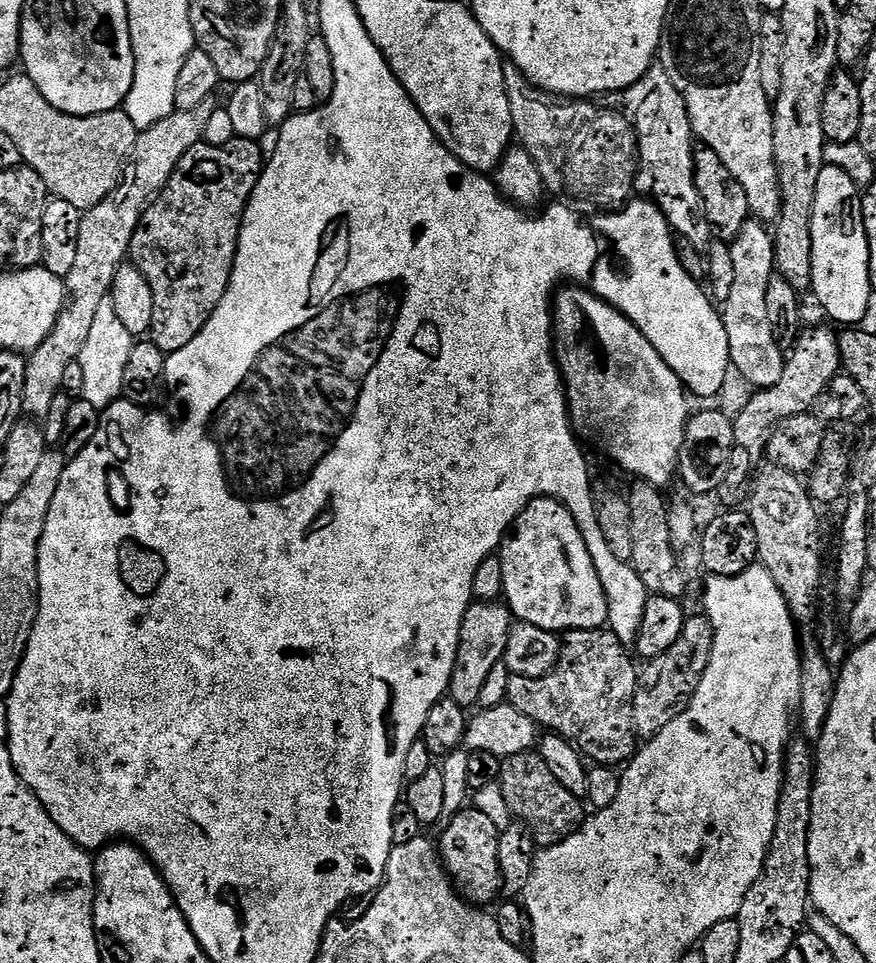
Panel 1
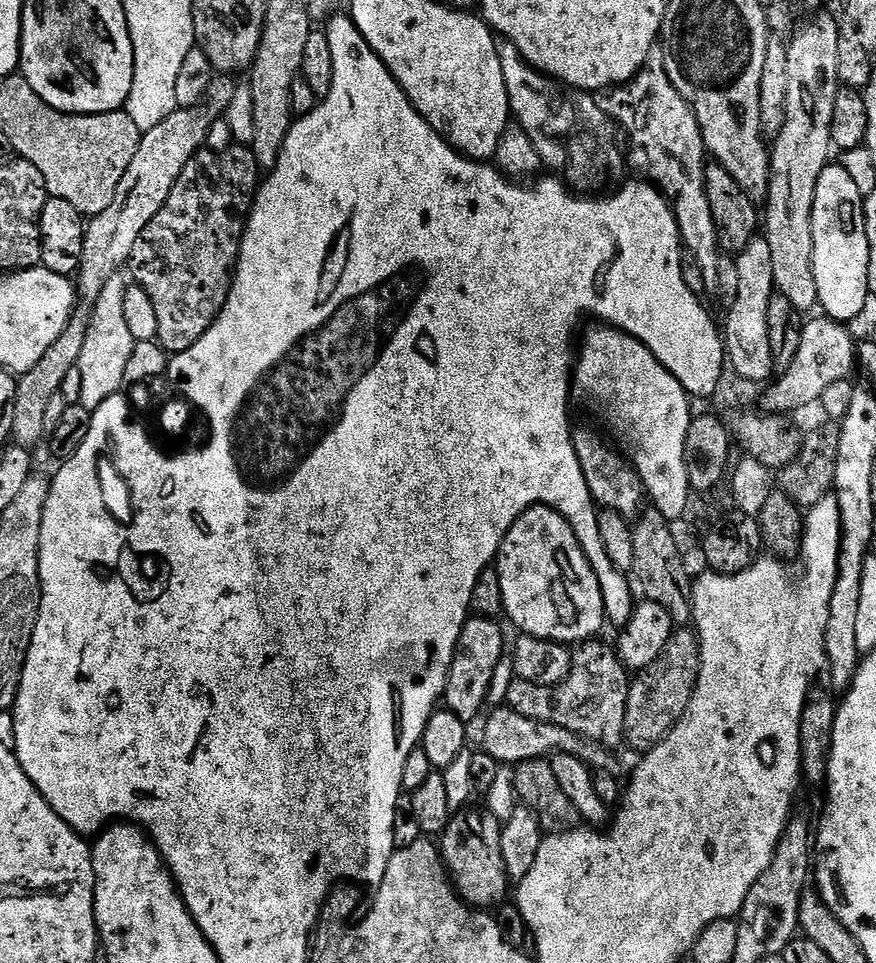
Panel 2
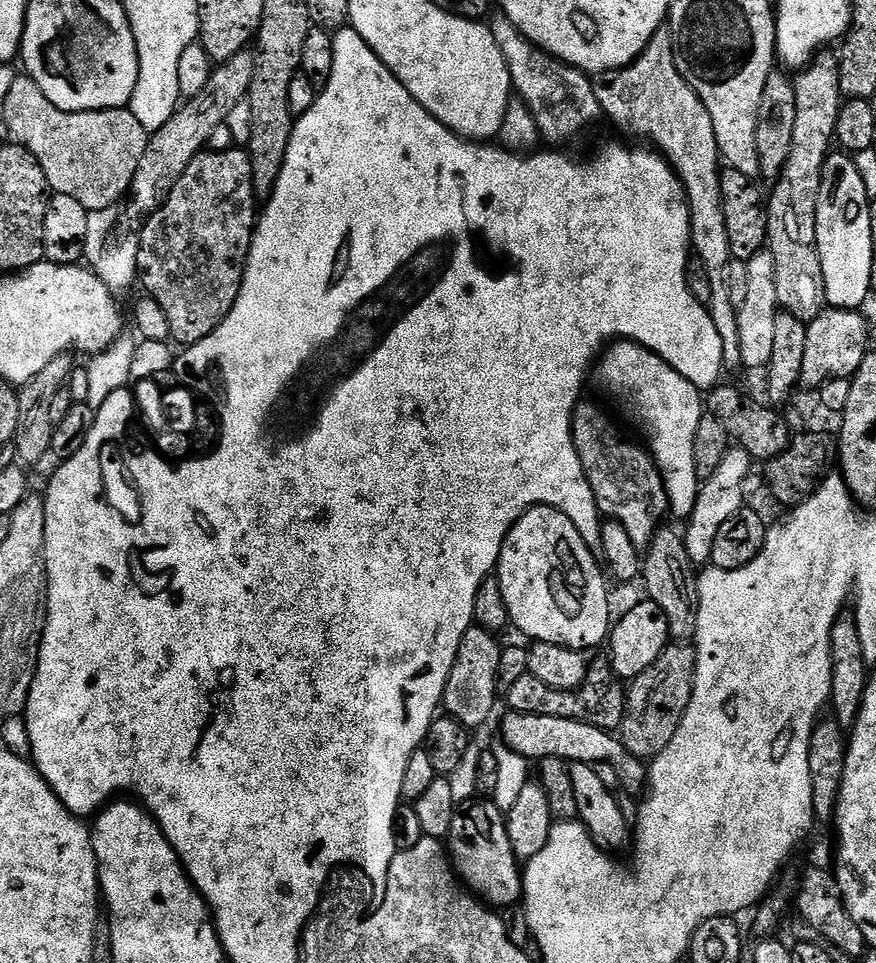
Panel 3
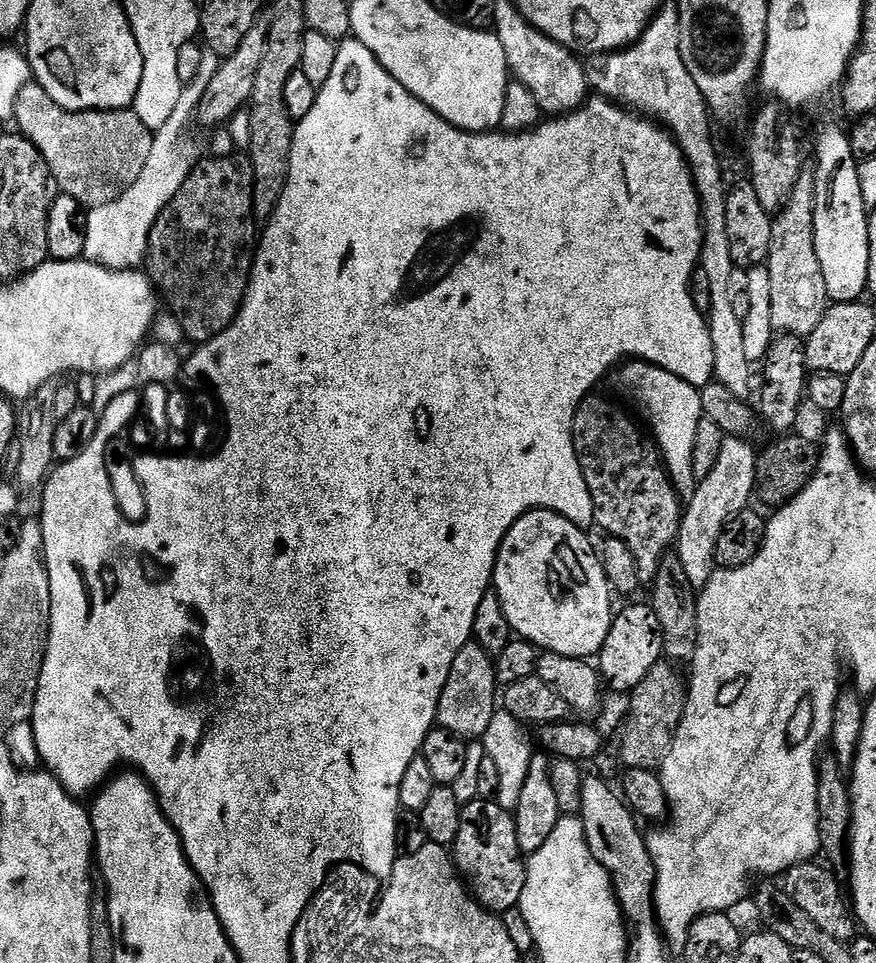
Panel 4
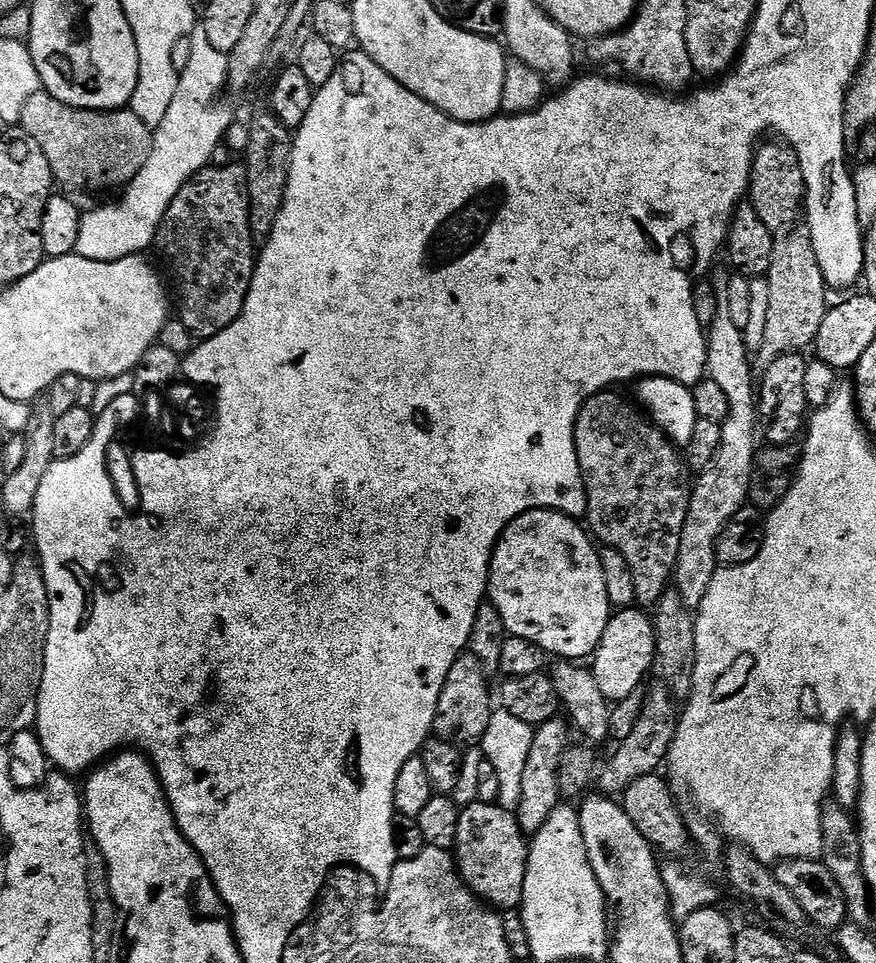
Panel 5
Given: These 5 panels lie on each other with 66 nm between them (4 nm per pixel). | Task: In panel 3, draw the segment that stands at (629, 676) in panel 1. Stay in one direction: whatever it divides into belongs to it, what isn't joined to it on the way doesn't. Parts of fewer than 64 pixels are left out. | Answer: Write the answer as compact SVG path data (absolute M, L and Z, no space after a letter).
M601 658L596 665L593 663L589 667L583 684L574 692L559 692L538 682L538 678L527 675L518 678L518 682L514 682L514 686L510 686L506 700L508 700L507 707L513 712L538 714L550 718L574 718L575 720L585 720L587 724L593 724L599 728L616 730L624 720L626 692L616 673L613 672L611 663L607 659Z

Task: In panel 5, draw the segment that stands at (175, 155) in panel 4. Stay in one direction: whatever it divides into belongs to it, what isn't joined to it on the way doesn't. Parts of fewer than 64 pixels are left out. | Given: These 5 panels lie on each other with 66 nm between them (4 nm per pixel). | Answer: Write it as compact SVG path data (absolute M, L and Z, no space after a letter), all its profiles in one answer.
M197 26L193 28L190 37L190 63L186 66L186 70L182 70L178 78L178 90L174 94L174 99L170 101L170 110L166 110L166 118L162 118L160 124L155 125L152 134L152 153L150 158L146 158L146 166L142 166L142 170L138 170L138 174L134 179L126 185L123 189L121 198L117 204L104 204L101 208L96 208L93 212L85 211L80 217L80 233L78 234L78 246L75 250L75 255L85 256L91 260L101 260L102 262L114 262L115 260L121 260L127 256L139 256L147 253L147 248L150 249L156 242L156 231L160 229L160 223L162 218L166 214L166 210L170 206L170 202L174 202L174 198L178 194L178 190L182 190L182 186L186 186L186 182L191 180L193 176L199 174L203 168L209 167L212 164L212 155L216 148L221 147L224 143L224 133L227 128L234 122L234 116L232 116L232 108L228 104L223 104L220 101L220 91L225 91L228 82L228 53L222 50L214 50L214 45L210 43L210 38L206 38L206 30L203 26Z

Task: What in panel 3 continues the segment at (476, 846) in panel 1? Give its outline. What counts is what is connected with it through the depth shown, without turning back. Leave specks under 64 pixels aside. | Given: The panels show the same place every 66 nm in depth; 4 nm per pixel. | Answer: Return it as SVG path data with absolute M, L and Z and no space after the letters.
M475 799L457 807L446 841L448 855L457 877L471 895L493 909L508 910L522 900L522 864L510 850L505 813L491 799Z

